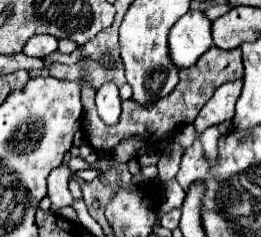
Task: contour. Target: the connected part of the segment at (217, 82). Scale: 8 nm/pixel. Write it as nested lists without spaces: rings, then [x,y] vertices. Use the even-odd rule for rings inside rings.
[[[209,48],[201,58],[199,58],[199,64],[195,64],[195,68],[187,68],[187,72],[179,72],[179,84],[177,88],[165,96],[165,98],[157,98],[153,104],[145,104],[145,106],[139,106],[135,104],[133,100],[127,100],[123,102],[123,112],[121,112],[121,118],[115,126],[105,126],[101,122],[101,118],[97,116],[97,110],[95,110],[95,90],[91,90],[85,82],[85,60],[83,62],[77,62],[73,66],[63,66],[63,64],[53,64],[49,68],[49,74],[53,78],[59,78],[59,80],[75,80],[75,82],[81,82],[83,86],[83,96],[81,96],[81,102],[83,102],[83,128],[85,132],[89,134],[89,144],[99,150],[99,152],[109,152],[113,150],[113,146],[125,138],[125,136],[131,136],[131,134],[139,134],[143,136],[145,140],[149,140],[153,146],[169,132],[177,132],[181,130],[185,124],[191,124],[195,120],[195,116],[199,114],[199,110],[203,108],[203,104],[209,100],[209,96],[225,82],[231,82],[231,80],[241,80],[243,78],[243,66],[241,66],[241,52],[239,48],[235,50],[221,50],[221,48]]]

